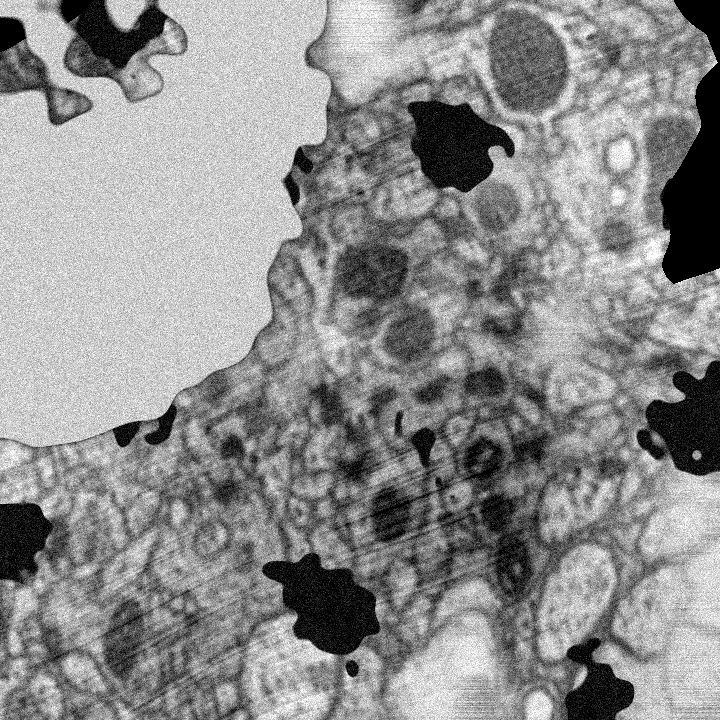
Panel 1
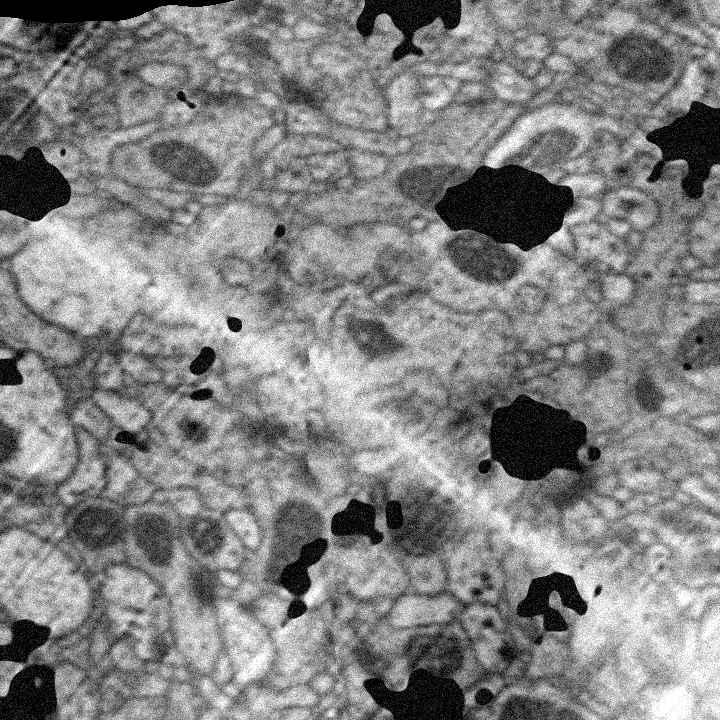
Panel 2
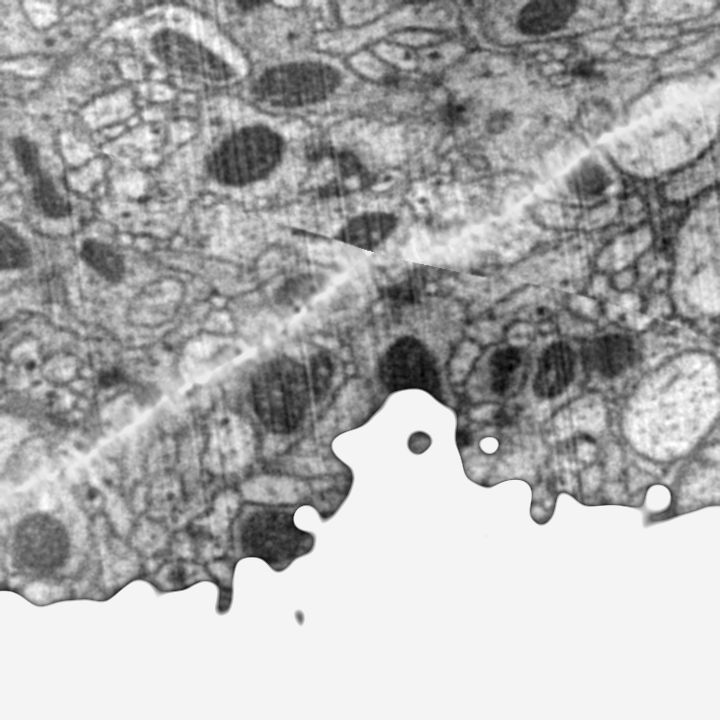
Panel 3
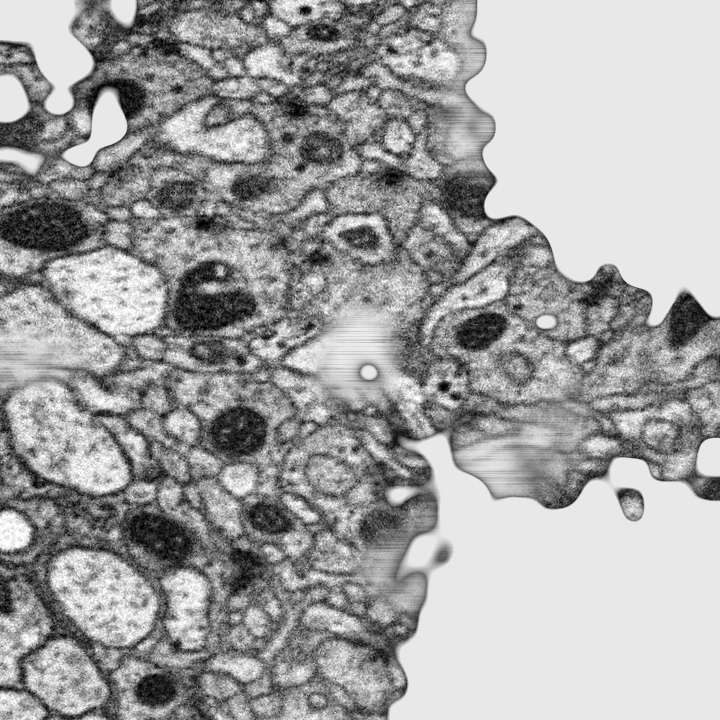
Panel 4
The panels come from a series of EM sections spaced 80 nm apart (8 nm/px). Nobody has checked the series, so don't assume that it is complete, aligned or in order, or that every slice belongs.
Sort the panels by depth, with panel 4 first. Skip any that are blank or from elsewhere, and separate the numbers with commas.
4, 1, 2, 3

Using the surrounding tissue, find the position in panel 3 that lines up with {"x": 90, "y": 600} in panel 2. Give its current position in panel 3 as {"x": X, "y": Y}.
{"x": 617, "y": 429}

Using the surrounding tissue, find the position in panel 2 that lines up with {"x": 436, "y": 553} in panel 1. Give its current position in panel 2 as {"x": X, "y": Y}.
{"x": 146, "y": 459}

